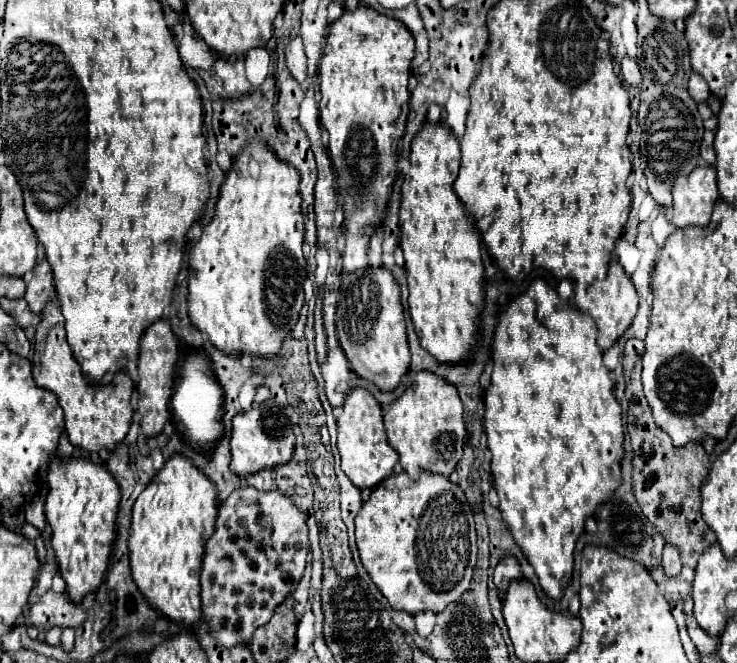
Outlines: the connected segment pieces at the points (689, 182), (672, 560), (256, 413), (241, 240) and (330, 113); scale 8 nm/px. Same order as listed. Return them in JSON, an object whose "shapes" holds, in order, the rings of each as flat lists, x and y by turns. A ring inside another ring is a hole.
{"shapes":[[[698,165,690,175,674,181,672,197,672,223,676,227,704,227,710,221,712,205,716,199,720,199,716,187,716,169,710,165]],[[666,545,666,549,664,549,662,567,664,567,664,573,666,573,670,579,678,577,678,575,680,575,680,571,682,571,680,555,678,555,678,551,676,551,672,545]],[[272,401,254,405,250,411,238,413,232,419,232,437,230,437,232,463,230,463,230,469,238,477,246,477,246,475,258,473,262,469,282,465,284,461,290,459,292,449,294,449,294,433,290,431,290,419]],[[252,139,250,143,244,145,242,153,238,157,234,157,230,171,224,177,224,183,220,187,220,195,216,201,216,209,214,209,214,217,210,219,210,223,204,225,202,235,196,243,192,243,188,247,188,313,190,313,190,321,208,335,208,339,212,341,212,345,216,345,220,351,224,353,248,353,248,355,260,355,260,357,272,357,278,353,282,339,286,335,290,335,290,331,294,329,300,309,304,305,304,289,302,289,302,281,306,277,306,259,302,255,302,243,304,243,304,217,302,217,302,209,300,209,300,193,298,193,298,185,300,185,300,175,296,173,296,169,284,161,278,161,278,157,268,149,266,143],[256,159,260,165,260,173,258,177,252,177,248,173,248,161]],[[358,3,356,9,344,7,340,19,330,23,330,33,326,47,320,59,318,77,320,77,320,119,324,129,330,135,328,153,336,171,336,187,340,193,340,203,346,215,346,235,342,247,344,271,356,271,368,267,368,239,374,229,374,223,384,219,390,187,396,179,396,151,398,143,406,129,408,117,408,79,410,79,410,61,414,57,414,39,406,25,398,19,386,17,372,7]]]}

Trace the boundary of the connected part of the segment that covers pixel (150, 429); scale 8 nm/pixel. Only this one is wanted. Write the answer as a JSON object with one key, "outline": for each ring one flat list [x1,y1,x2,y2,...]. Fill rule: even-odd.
{"outline":[[160,319,144,331,140,341,140,357,138,357,138,373,140,373,136,385,138,413,142,415,140,429,146,437,158,435,170,417,170,395,174,385,176,363,178,363,178,341,170,329,168,319]]}

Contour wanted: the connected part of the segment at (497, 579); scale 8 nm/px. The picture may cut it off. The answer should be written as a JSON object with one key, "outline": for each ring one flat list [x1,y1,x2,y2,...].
{"outline":[[506,555,498,561,498,565,494,569,494,583,496,583,496,589,500,595,506,593,508,583,512,579,520,579,520,577,522,577,522,571,520,571,518,559,514,555]]}

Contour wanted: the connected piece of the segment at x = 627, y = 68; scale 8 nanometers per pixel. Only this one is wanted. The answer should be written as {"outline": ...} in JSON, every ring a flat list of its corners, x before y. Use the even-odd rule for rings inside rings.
{"outline":[[624,57,624,61,622,61,622,79,626,81,626,85,630,85,634,89,640,87,642,75,640,75,640,69,638,69,636,61,630,59,630,57]]}

